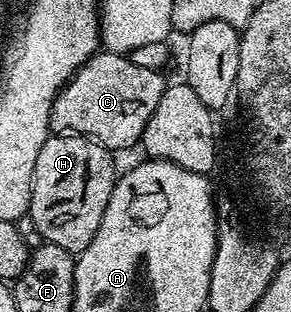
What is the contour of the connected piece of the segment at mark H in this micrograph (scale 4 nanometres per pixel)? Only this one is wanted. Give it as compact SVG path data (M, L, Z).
M51 134L50 138L44 141L40 154L36 156L32 173L28 214L45 242L60 245L60 249L71 253L88 249L92 237L96 237L96 229L100 229L100 217L104 217L104 209L108 209L108 197L112 197L116 182L114 159L115 156L107 147L101 147L99 143L86 139L83 135Z

